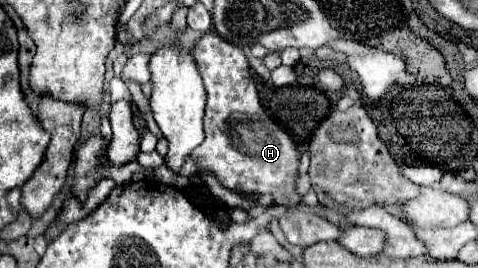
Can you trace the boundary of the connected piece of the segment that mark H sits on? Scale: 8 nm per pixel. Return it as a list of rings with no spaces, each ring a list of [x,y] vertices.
[[[206,32],[206,36],[200,38],[200,42],[194,48],[196,64],[200,68],[204,88],[208,92],[208,104],[204,114],[204,142],[190,154],[196,168],[202,174],[214,174],[218,182],[238,194],[256,194],[264,196],[270,194],[276,204],[298,208],[302,206],[302,196],[296,192],[296,180],[298,180],[298,166],[300,166],[300,144],[280,126],[278,122],[272,122],[272,116],[266,114],[264,106],[260,104],[252,72],[248,66],[248,60],[242,52],[242,48],[224,42],[220,36],[212,36],[214,32]]]

